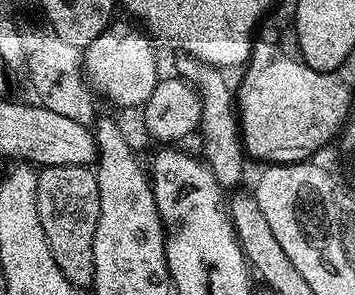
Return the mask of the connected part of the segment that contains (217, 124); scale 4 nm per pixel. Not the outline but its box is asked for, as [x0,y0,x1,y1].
[174,53,246,188]

